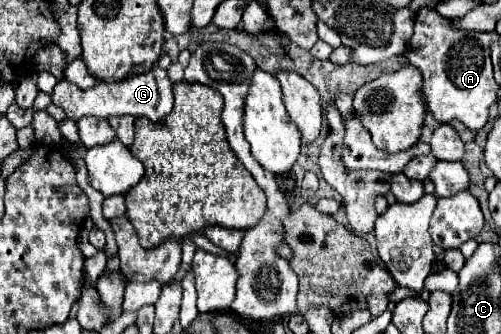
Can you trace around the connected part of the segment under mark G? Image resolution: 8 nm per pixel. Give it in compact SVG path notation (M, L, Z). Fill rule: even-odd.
M153 66L145 74L129 74L129 78L123 78L121 82L97 82L89 90L77 90L75 84L63 80L53 88L53 104L59 106L69 120L77 122L83 116L95 116L95 118L111 118L111 116L145 116L153 122L165 118L169 110L173 108L173 92L171 92L171 80L165 70Z

